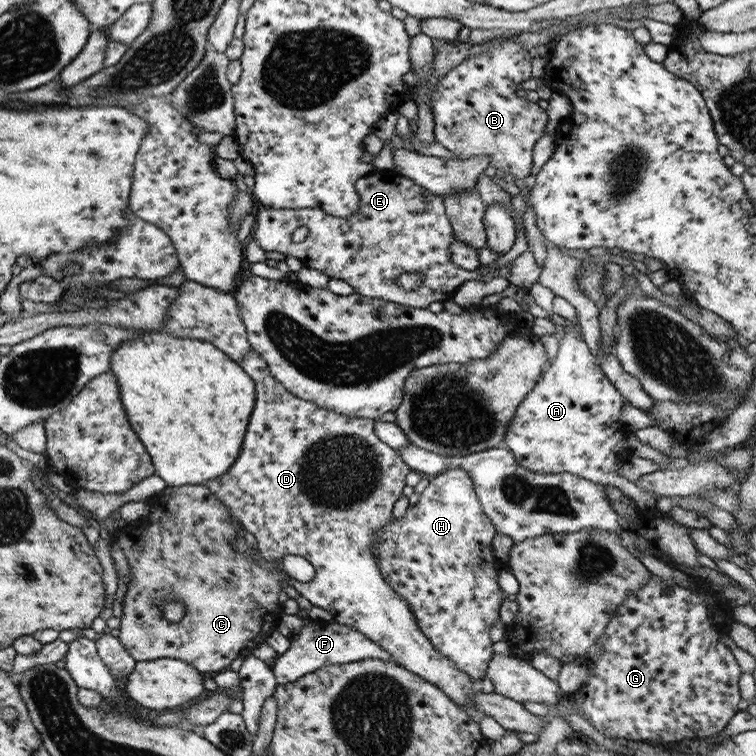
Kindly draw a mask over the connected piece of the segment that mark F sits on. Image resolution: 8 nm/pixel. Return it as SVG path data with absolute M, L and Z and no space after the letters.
M331 620L325 622L314 622L301 627L299 632L288 638L289 648L279 655L271 667L272 675L277 685L295 682L299 677L321 666L341 665L349 662L363 661L364 659L378 659L391 661L389 654L381 650L372 640L364 637L351 627L337 624Z

